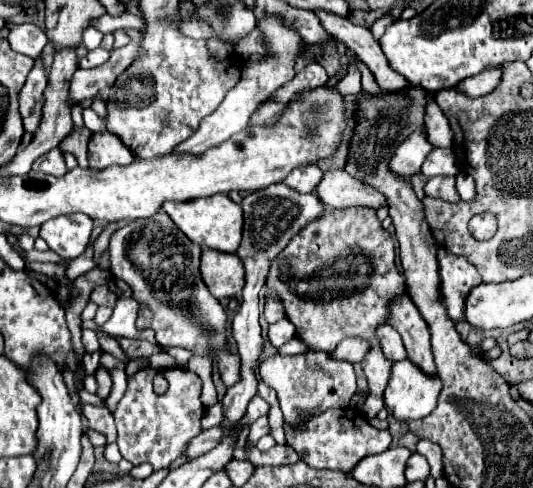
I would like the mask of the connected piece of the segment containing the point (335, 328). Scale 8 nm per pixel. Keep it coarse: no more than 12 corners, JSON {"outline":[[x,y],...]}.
{"outline":[[372,207],[324,209],[270,263],[296,337],[362,359],[376,417],[376,329],[406,291]]}

